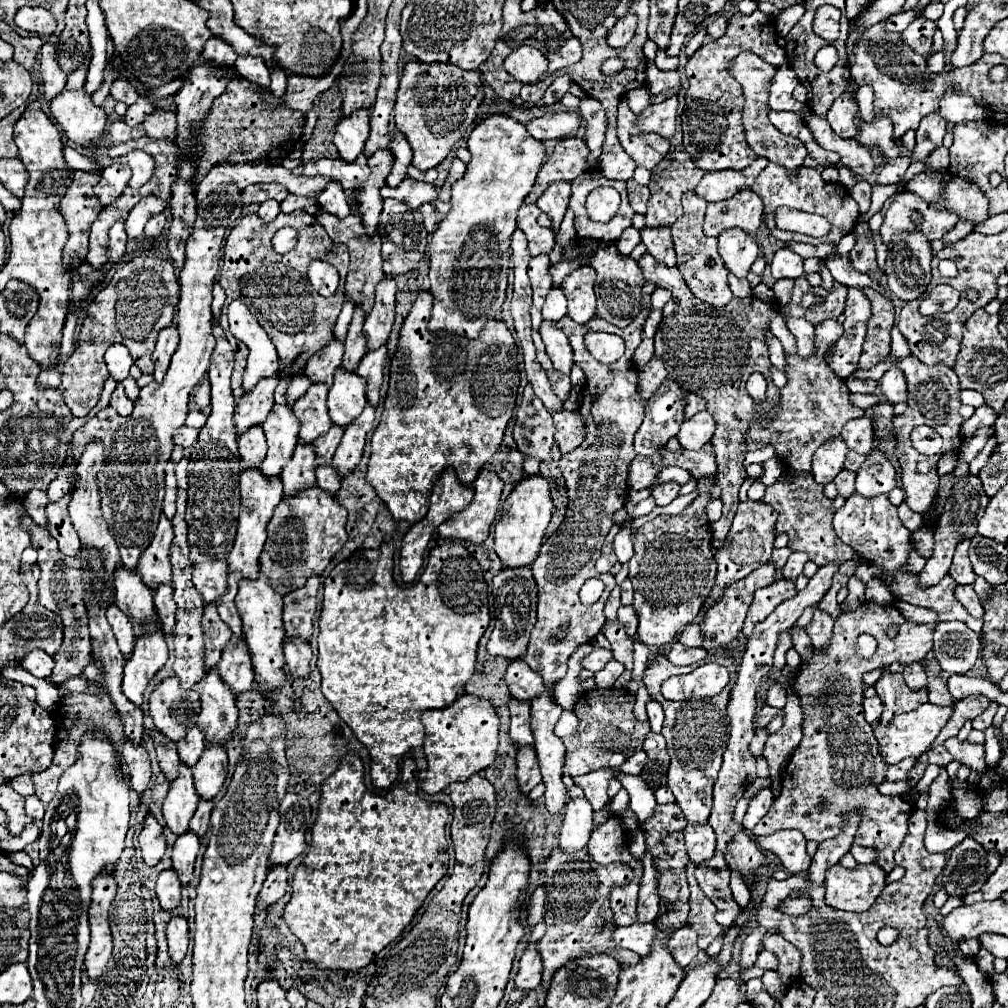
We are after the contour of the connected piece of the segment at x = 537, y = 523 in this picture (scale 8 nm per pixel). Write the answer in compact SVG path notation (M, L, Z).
M524 475L520 483L512 489L502 507L502 517L496 523L496 553L502 559L502 565L522 567L530 565L538 557L542 547L542 537L550 523L552 515L552 497L548 481L542 475Z

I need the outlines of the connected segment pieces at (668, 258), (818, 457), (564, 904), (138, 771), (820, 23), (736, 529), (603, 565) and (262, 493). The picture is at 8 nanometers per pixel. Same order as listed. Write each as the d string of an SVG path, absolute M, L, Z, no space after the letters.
M644 227L640 231L642 235L642 243L646 245L648 253L658 261L664 263L668 267L676 265L676 255L674 255L674 245L672 245L672 237L670 237L670 229L668 227Z
M834 437L822 443L816 449L812 459L812 477L822 485L830 483L844 469L846 453L848 453L848 447L840 437Z
M554 849L546 859L544 875L546 875L544 883L548 885L544 921L548 929L546 935L536 943L544 967L542 969L544 993L548 993L554 973L582 955L606 953L614 957L620 965L636 965L642 961L638 953L610 945L610 935L616 927L610 913L610 893L614 887L628 885L634 879L634 869L630 869L624 863L598 865L590 861L586 849L582 849L582 853L562 853L560 849Z
M126 739L124 747L122 747L122 757L126 761L132 787L138 793L142 793L148 787L148 781L152 775L150 773L150 759L148 759L148 751L144 749L144 743L134 745L130 739Z
M822 5L814 17L814 33L828 41L836 41L840 33L840 11L832 5Z
M748 499L748 501L738 503L738 511L736 511L734 523L730 527L730 533L728 533L722 549L718 549L718 553L716 553L716 563L718 563L716 585L714 585L704 607L710 607L722 595L722 591L728 583L746 577L748 573L758 569L758 565L762 565L770 559L770 553L774 547L772 541L774 541L776 519L778 519L778 513L772 509L772 505L768 505L764 501L750 501Z
M614 525L610 529L610 533L608 533L606 541L604 541L602 555L600 555L600 557L598 557L598 561L596 561L596 569L598 569L600 573L608 573L608 571L612 569L612 565L616 563L616 555L614 555L614 551L612 551L612 541L614 541L618 531L620 531L620 525Z
M244 469L240 473L240 517L238 517L238 533L228 555L228 569L240 571L244 577L258 577L258 557L262 553L262 545L266 541L266 525L274 513L274 507L282 499L284 489L280 477L266 477L260 469Z

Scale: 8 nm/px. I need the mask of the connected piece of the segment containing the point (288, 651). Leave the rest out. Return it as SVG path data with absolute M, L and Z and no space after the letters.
M302 637L286 639L284 655L286 655L286 665L292 677L306 677L306 673L310 673L312 649L308 641L302 641Z

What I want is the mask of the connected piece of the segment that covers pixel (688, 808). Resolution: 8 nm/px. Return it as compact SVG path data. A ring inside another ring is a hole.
M656 657L652 665L648 665L644 683L650 691L650 695L662 705L664 709L664 727L662 735L666 737L668 743L668 755L670 755L670 769L668 769L668 787L676 797L676 803L680 805L684 817L688 823L694 825L704 825L708 823L710 809L712 809L712 785L716 781L720 763L722 763L722 753L726 749L726 741L730 739L730 719L726 717L726 701L730 695L730 689L734 687L736 679L736 663L732 659L724 657L712 657L714 663L726 665L730 671L730 681L722 689L722 693L714 697L706 697L700 703L674 703L664 699L660 687L662 683L675 675L683 675L692 672L694 665L688 667L674 667L666 657Z

